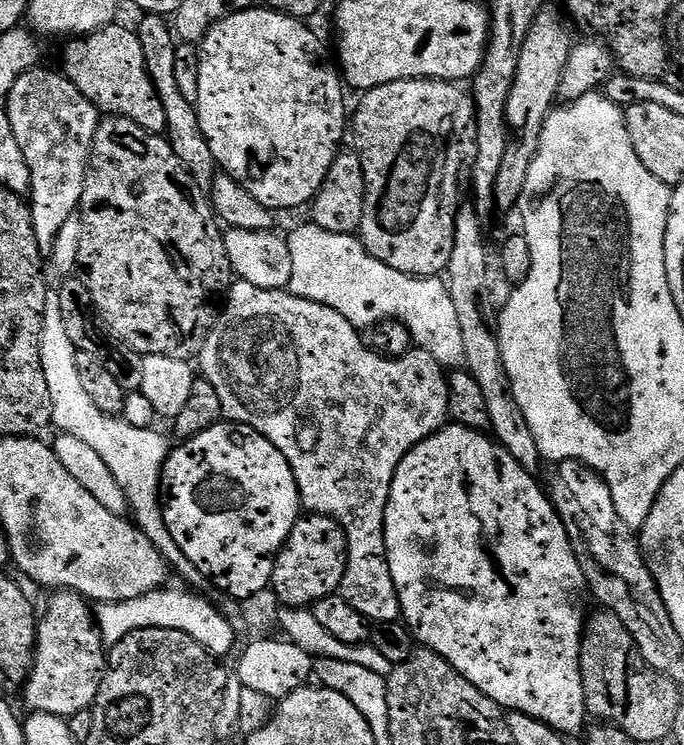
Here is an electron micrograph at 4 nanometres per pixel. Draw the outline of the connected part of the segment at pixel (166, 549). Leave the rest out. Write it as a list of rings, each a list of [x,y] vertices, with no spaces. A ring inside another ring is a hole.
[[[50,294],[46,298],[40,353],[42,354],[42,370],[46,374],[46,386],[50,390],[52,424],[55,427],[60,427],[61,433],[82,438],[82,442],[86,442],[86,446],[93,447],[101,455],[102,462],[106,462],[106,466],[110,466],[110,474],[114,474],[114,478],[118,478],[118,484],[122,486],[128,499],[131,519],[136,527],[142,530],[142,534],[146,534],[146,538],[150,538],[150,542],[154,542],[154,546],[163,554],[175,575],[177,572],[184,580],[203,581],[205,577],[202,570],[198,570],[194,566],[194,562],[190,562],[190,558],[186,558],[186,554],[182,554],[182,550],[178,550],[178,542],[174,542],[174,538],[170,538],[170,530],[166,526],[164,506],[160,494],[160,475],[170,451],[170,443],[168,444],[167,438],[162,433],[156,432],[155,427],[130,426],[130,422],[126,422],[120,416],[111,416],[102,410],[98,410],[98,406],[94,406],[94,401],[86,395],[86,390],[82,390],[82,378],[78,378],[78,366],[76,365],[76,347],[73,346],[70,337],[66,334],[66,326],[62,326],[60,297],[56,294]]]

